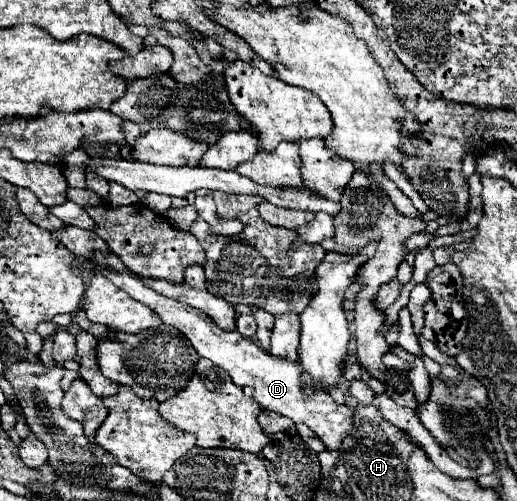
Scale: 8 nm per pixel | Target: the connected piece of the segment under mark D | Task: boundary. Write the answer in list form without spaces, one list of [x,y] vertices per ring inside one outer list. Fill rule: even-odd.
[[[97,252],[97,256],[91,258],[91,262],[95,262],[97,274],[103,274],[105,278],[109,278],[117,288],[125,290],[133,300],[147,304],[153,312],[159,314],[163,324],[173,326],[179,332],[183,332],[187,336],[187,340],[193,344],[193,348],[199,352],[199,356],[209,358],[219,368],[229,372],[231,380],[235,384],[253,386],[257,390],[257,404],[263,406],[265,410],[287,416],[295,424],[307,424],[323,440],[327,450],[335,450],[341,444],[341,440],[345,438],[345,434],[351,430],[353,410],[349,406],[345,406],[345,404],[337,406],[335,400],[327,392],[321,392],[321,390],[317,390],[313,396],[301,394],[301,380],[299,380],[301,370],[299,370],[297,362],[277,360],[269,352],[259,348],[253,340],[241,336],[239,332],[221,330],[213,320],[209,320],[209,316],[205,316],[205,312],[201,312],[197,308],[189,308],[173,298],[161,296],[159,292],[153,292],[153,288],[149,288],[143,282],[143,278],[139,278],[135,272],[129,272],[129,268],[125,268],[125,264],[121,264],[121,260],[117,260],[117,256],[113,256],[113,252],[109,252],[109,256],[101,256],[101,252]]]

